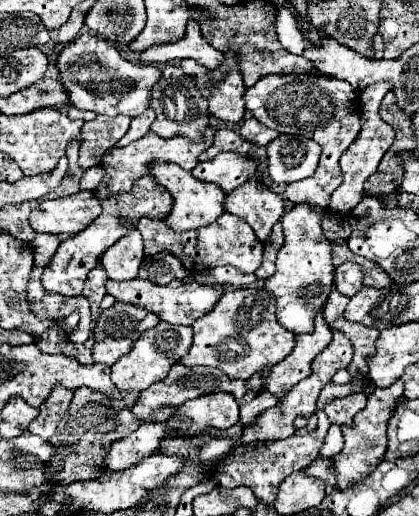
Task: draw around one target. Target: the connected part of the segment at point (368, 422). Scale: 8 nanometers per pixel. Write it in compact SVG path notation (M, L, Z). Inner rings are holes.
M395 381L391 387L387 389L375 389L369 397L367 397L367 407L361 409L353 421L353 425L343 425L343 451L337 453L335 457L331 457L331 465L333 465L333 473L337 477L337 485L335 489L349 489L353 487L357 481L363 481L381 461L383 461L383 453L387 449L387 421L393 413L393 409L397 407L397 399L403 395L403 381Z

